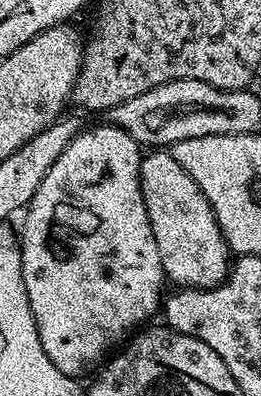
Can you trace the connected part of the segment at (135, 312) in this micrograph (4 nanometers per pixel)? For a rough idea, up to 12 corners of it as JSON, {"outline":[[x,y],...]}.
{"outline":[[86,127],[19,228],[47,358],[92,373],[166,283],[142,145]]}

